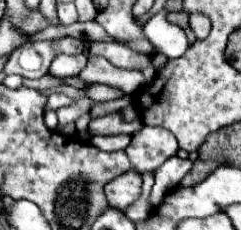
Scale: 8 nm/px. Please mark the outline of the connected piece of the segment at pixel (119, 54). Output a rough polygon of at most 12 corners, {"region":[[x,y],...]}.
{"region":[[85,42],[83,54],[155,78],[151,54],[113,42]]}

